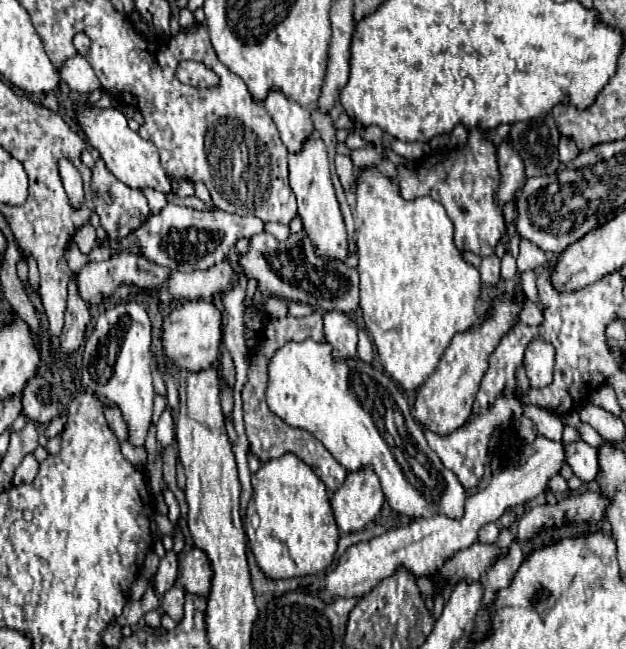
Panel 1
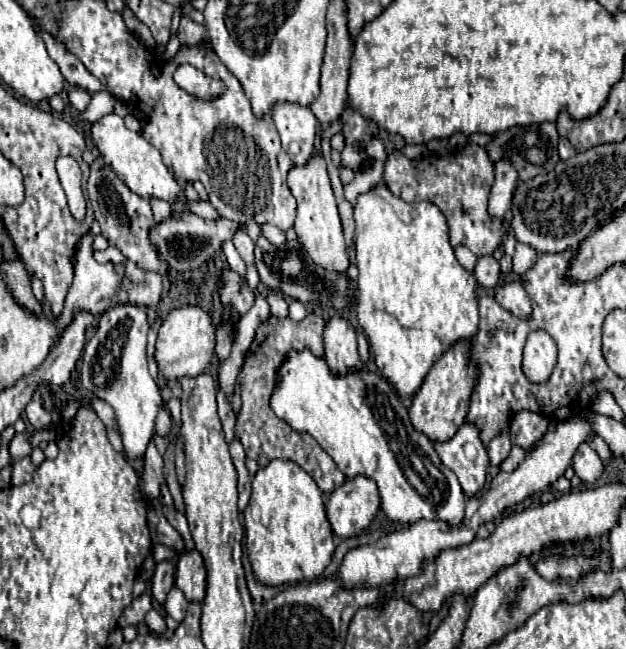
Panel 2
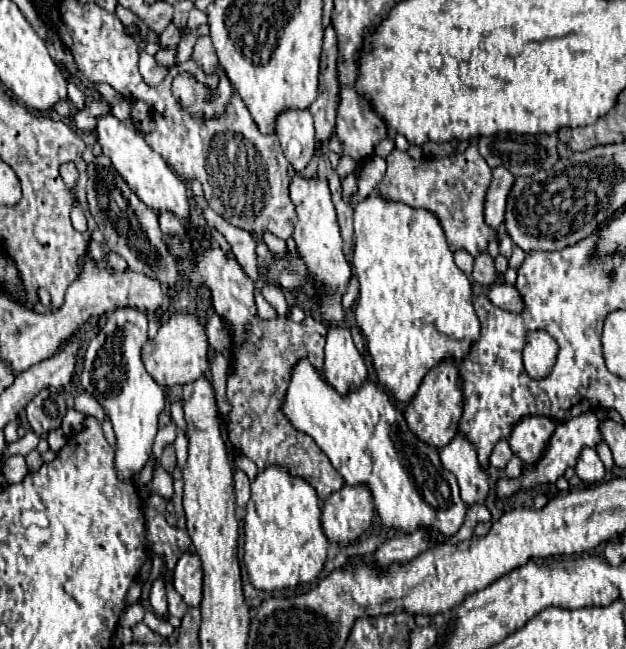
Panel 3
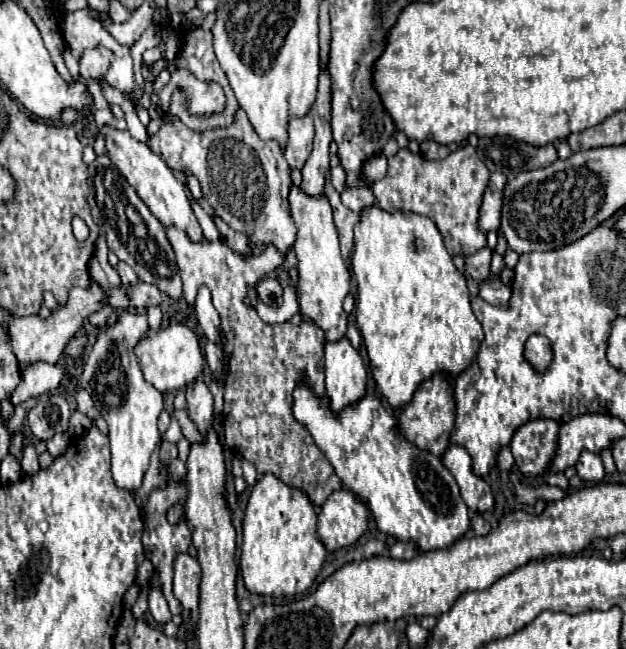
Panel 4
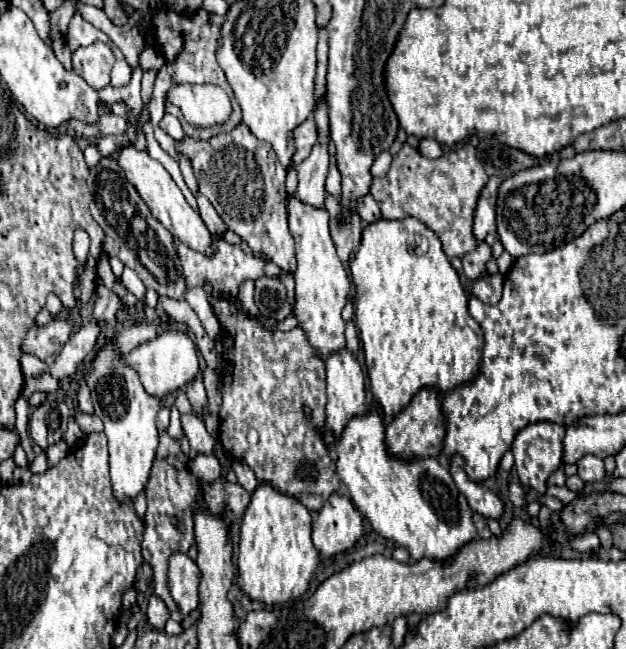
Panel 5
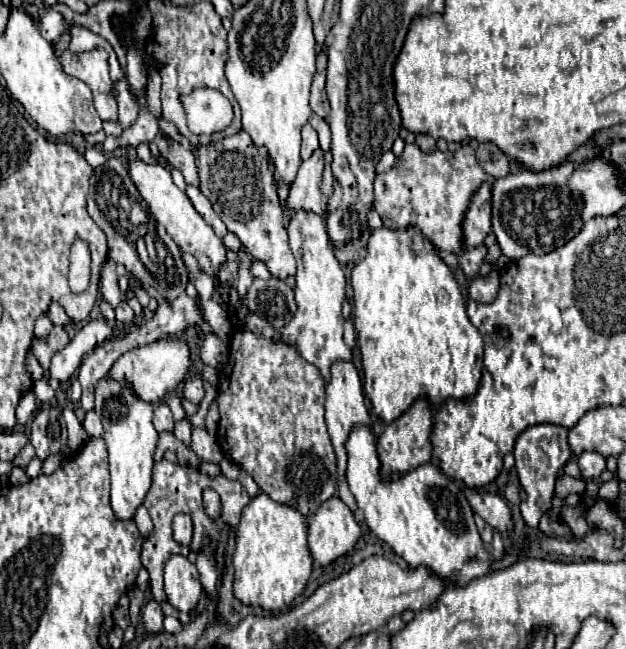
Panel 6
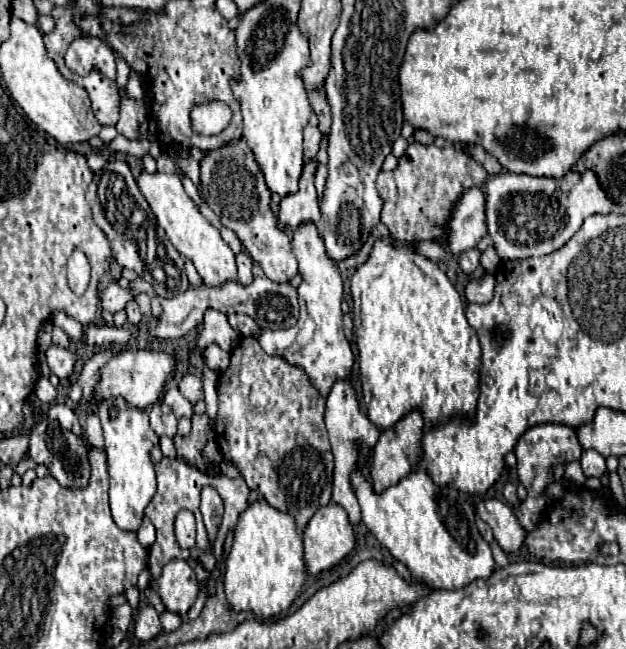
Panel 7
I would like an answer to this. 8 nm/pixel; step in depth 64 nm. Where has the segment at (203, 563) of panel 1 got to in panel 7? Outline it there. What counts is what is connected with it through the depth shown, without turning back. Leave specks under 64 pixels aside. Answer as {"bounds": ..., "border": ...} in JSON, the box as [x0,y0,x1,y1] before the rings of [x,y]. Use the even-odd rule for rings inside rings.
{"bounds":[156,560,198,616],"border":[[[184,560],[168,562],[160,578],[156,580],[156,584],[158,584],[156,592],[160,594],[168,612],[174,612],[180,616],[188,614],[198,594],[198,584],[188,562]]]}

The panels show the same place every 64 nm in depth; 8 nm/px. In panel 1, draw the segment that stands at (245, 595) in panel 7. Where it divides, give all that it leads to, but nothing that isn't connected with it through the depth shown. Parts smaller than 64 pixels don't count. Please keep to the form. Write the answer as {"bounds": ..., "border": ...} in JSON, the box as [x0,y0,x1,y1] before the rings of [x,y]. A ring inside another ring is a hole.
{"bounds":[246,456,338,580],"border":[[[280,456],[252,474],[254,494],[246,508],[246,536],[258,568],[270,580],[314,576],[332,564],[338,528],[330,500],[318,476],[296,456]]]}

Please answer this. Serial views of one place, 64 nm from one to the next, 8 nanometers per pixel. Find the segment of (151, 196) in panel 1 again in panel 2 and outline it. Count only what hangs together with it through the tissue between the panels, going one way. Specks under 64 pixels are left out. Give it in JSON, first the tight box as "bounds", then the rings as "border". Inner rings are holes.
{"bounds":[150,200,174,222],"border":[[[152,200],[150,206],[152,206],[156,222],[168,222],[168,220],[172,220],[174,208],[170,204],[164,204],[164,200]]]}

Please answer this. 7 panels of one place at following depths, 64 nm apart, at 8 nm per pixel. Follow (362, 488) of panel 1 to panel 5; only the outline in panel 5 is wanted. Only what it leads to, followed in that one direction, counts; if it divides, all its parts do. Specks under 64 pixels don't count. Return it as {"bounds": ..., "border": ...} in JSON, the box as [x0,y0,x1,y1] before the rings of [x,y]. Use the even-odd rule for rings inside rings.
{"bounds":[312,494,362,560],"border":[[[332,494],[312,520],[312,542],[322,560],[350,550],[362,532],[360,512],[340,494]]]}

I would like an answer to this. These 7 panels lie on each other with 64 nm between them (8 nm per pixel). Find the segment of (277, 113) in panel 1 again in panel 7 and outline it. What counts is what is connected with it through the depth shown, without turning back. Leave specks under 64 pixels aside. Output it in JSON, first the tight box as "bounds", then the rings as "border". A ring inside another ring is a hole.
{"bounds":[304,126,322,158],"border":[[[306,126],[304,128],[304,156],[306,158],[314,158],[318,154],[320,140],[322,140],[322,134],[316,126]]]}

